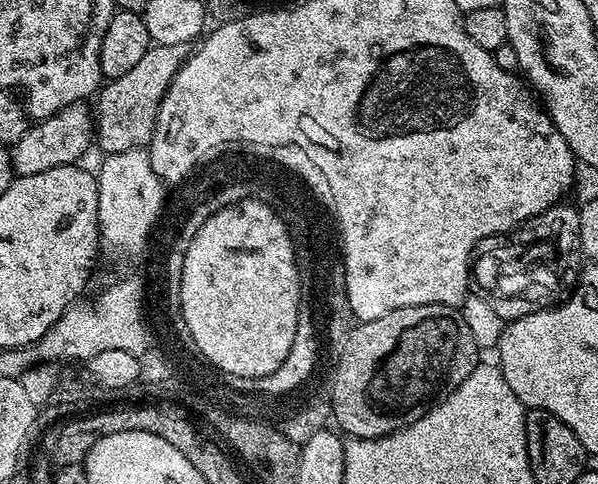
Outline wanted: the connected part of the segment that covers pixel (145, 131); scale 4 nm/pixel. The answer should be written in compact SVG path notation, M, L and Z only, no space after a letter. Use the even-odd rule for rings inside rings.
M154 44L148 50L148 54L144 54L144 58L140 58L139 64L133 70L128 70L128 74L109 81L97 93L96 144L97 147L99 144L103 148L103 153L123 152L124 150L136 150L137 148L145 149L149 145L152 134L156 130L156 118L160 110L160 102L164 98L172 78L176 78L176 74L182 69L182 63L190 57L191 51L192 48L189 44L181 44L180 46Z

